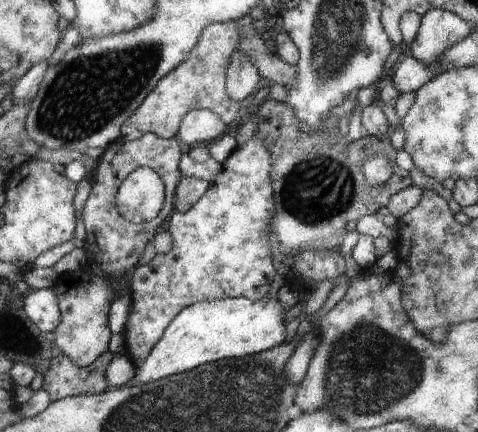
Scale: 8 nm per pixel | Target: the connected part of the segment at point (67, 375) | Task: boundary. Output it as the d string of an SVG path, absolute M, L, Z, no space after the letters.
M107 351L100 354L90 366L78 367L60 352L50 360L41 390L48 392L51 401L105 392L108 384L104 370L108 368L114 356L114 352Z

